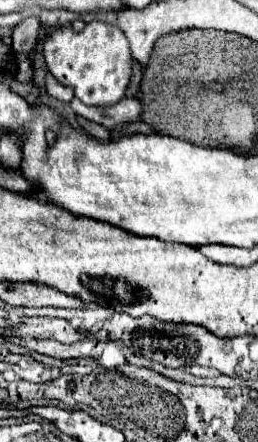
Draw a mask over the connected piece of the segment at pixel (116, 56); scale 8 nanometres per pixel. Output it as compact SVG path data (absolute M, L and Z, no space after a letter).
M94 20L84 30L74 32L70 26L54 28L42 46L44 62L62 86L70 86L74 96L88 106L114 106L126 92L132 76L132 52L126 36L118 26Z

